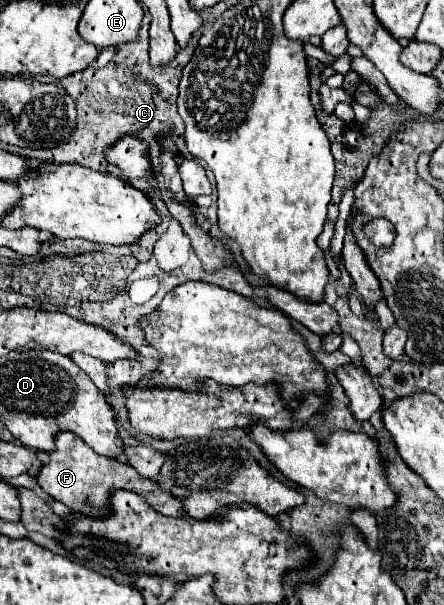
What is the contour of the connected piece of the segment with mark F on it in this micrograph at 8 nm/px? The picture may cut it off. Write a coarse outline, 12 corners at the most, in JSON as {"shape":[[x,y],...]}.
{"shape":[[56,433],[36,481],[84,515],[106,515],[126,489],[164,515],[180,501],[128,463],[96,455],[78,435]]}

